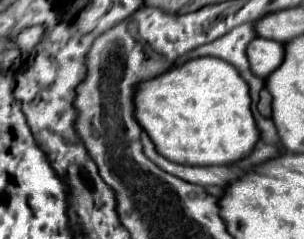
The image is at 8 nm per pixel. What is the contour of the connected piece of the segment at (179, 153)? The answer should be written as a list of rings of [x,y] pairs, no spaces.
[[[192,59],[140,87],[136,121],[146,129],[160,155],[180,165],[230,165],[248,157],[260,141],[250,111],[250,89],[240,73],[220,59]]]

